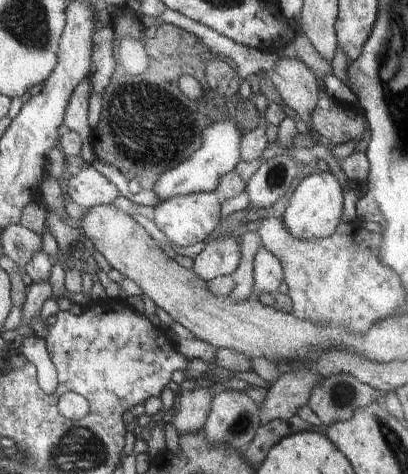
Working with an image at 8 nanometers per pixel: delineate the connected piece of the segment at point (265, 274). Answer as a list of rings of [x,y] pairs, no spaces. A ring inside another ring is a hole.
[[[265,245],[259,248],[254,262],[254,284],[252,296],[259,298],[263,293],[273,294],[283,283],[284,272],[281,262]]]

